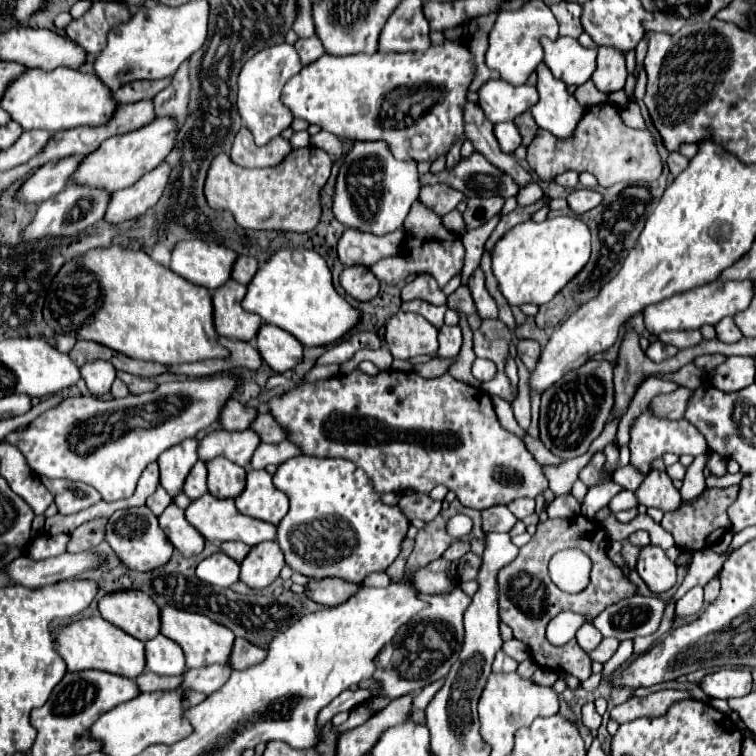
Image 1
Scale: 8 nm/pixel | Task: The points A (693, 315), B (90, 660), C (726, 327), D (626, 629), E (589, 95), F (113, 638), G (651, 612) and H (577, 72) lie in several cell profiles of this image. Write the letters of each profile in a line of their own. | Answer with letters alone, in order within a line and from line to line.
A
B F
C
D G
E
H

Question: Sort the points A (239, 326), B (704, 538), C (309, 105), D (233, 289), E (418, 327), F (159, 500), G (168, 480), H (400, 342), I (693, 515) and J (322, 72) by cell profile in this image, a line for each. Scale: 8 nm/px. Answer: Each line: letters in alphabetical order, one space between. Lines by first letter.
A D
B I
C J
E H
F
G

